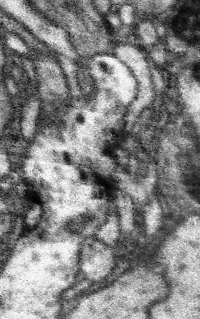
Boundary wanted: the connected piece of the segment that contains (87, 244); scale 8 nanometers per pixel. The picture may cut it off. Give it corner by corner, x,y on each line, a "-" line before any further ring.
94,237
86,238
82,242
82,271
87,280
99,282
107,278
112,273
114,254
111,248
100,241
95,241

